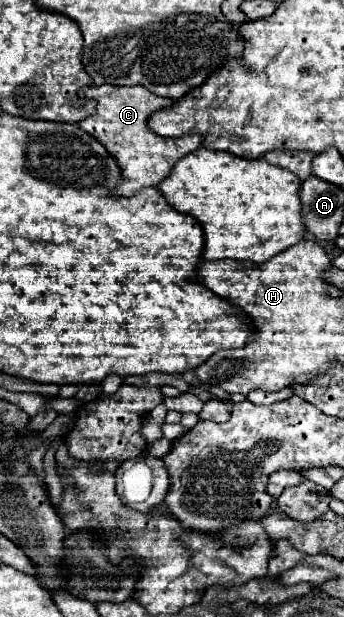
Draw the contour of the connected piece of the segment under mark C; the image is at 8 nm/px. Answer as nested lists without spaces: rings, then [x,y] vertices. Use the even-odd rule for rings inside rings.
[[[99,85],[99,87],[83,87],[79,91],[81,97],[89,97],[97,101],[97,113],[89,115],[79,123],[83,131],[93,135],[97,141],[105,145],[105,149],[117,159],[123,169],[125,181],[117,185],[115,193],[123,197],[133,197],[141,187],[157,187],[173,169],[173,165],[185,157],[187,153],[203,147],[203,137],[179,137],[169,139],[153,133],[149,129],[149,117],[155,111],[161,111],[173,103],[173,99],[157,97],[145,87],[119,87],[119,85]]]

